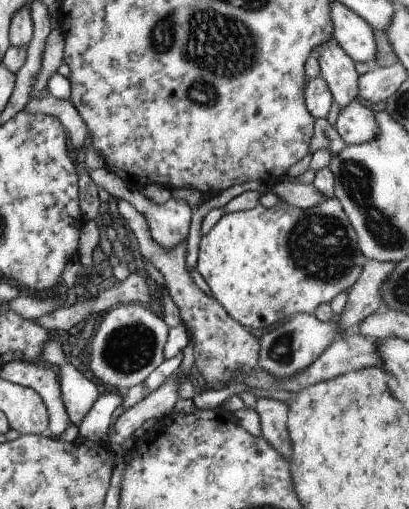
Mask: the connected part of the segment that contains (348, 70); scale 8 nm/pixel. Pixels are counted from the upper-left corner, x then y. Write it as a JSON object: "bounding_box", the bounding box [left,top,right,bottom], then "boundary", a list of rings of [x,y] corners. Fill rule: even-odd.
{"bounding_box":[318,38,359,109],"boundary":[[[334,38],[322,43],[318,50],[321,51],[321,77],[332,93],[332,101],[336,102],[340,109],[344,109],[359,95],[359,74],[355,63],[342,51]]]}

